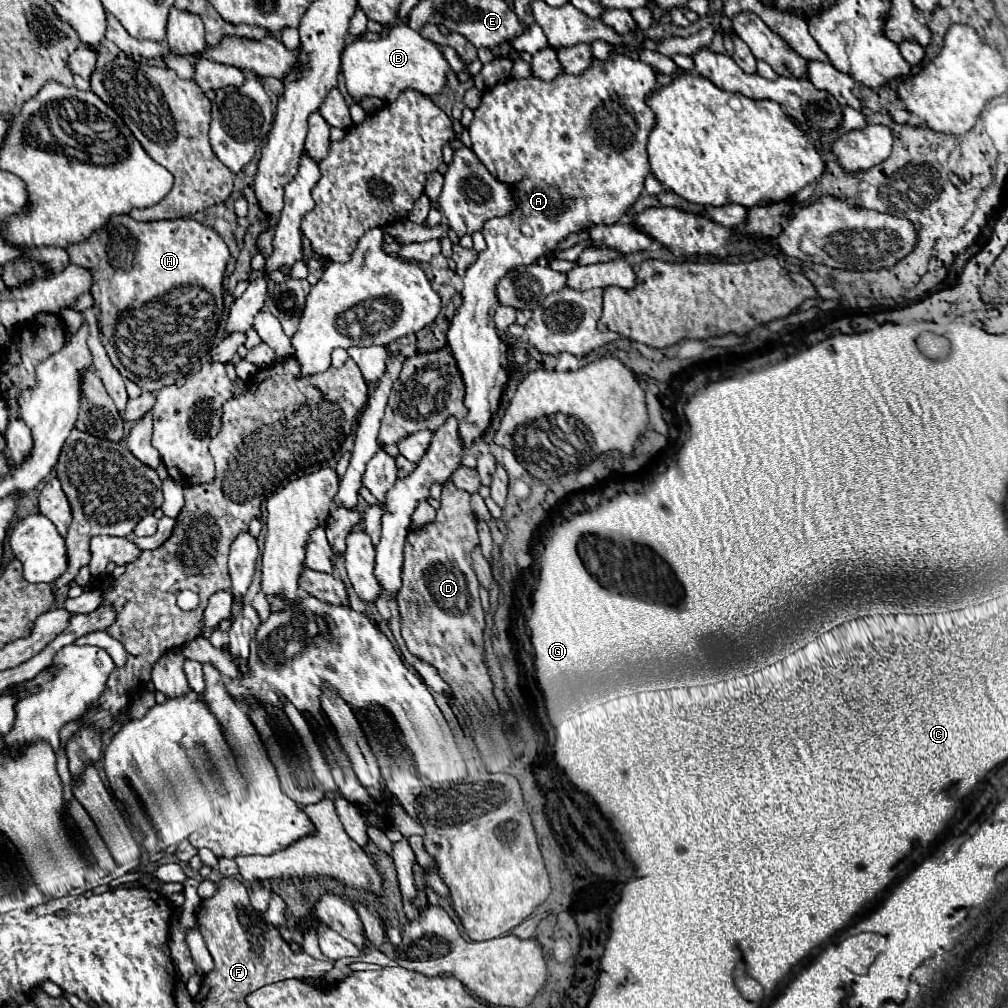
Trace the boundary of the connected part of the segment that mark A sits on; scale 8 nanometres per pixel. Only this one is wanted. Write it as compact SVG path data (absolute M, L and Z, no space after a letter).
M613 54L609 60L593 58L589 70L575 76L559 74L551 82L539 78L509 78L483 94L475 118L469 124L473 152L493 176L513 184L517 208L509 216L485 222L481 232L487 248L479 252L477 260L467 268L463 276L465 286L461 290L461 304L449 322L447 342L455 354L467 388L465 406L469 408L469 414L459 422L459 436L465 446L469 446L489 426L489 392L495 386L495 380L499 380L497 374L501 370L501 338L493 322L495 308L499 306L495 292L497 282L509 270L537 262L539 256L553 250L555 244L571 232L597 224L613 224L635 204L643 190L643 180L649 174L645 144L655 118L645 100L653 90L655 70L649 64L633 60L627 54Z

